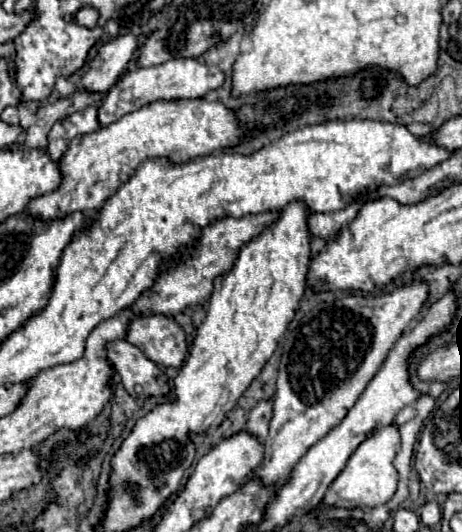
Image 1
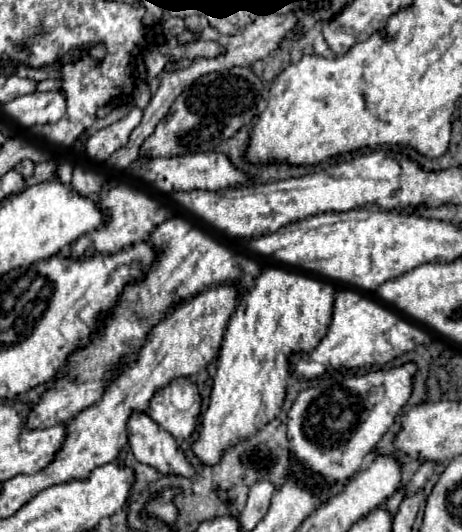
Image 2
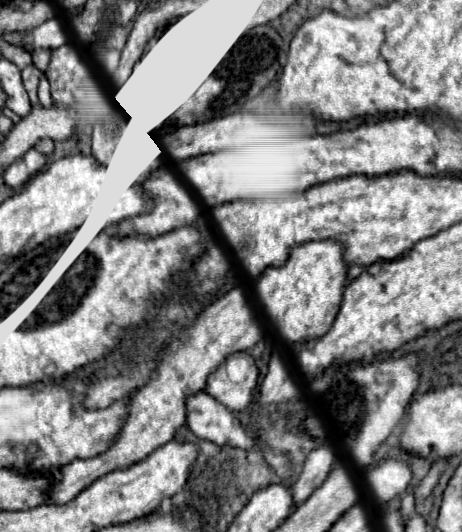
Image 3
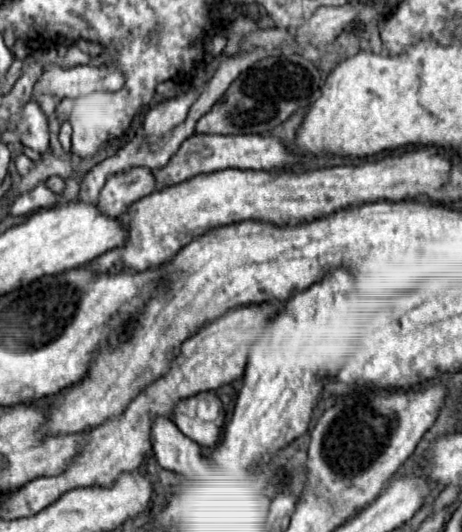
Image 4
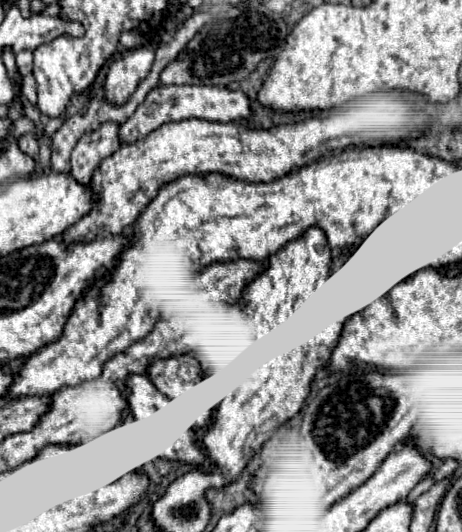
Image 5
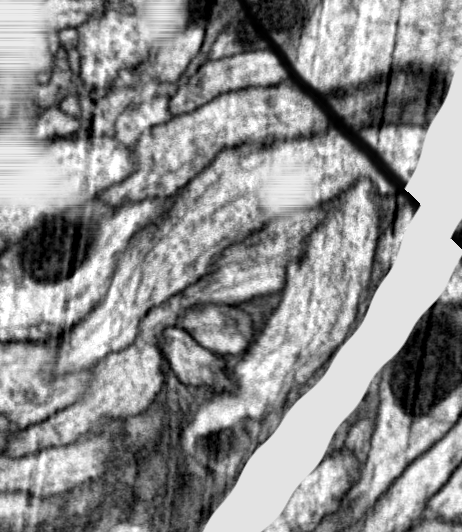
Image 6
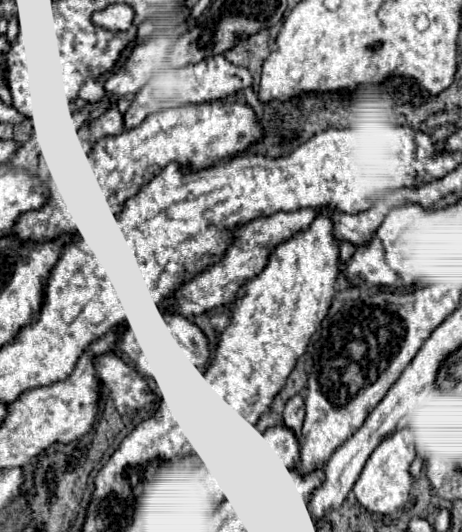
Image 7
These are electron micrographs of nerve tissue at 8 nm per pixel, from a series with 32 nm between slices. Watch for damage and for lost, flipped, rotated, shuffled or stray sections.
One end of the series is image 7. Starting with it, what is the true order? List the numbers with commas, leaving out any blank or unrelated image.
7, 1, 6, 5, 4, 2, 3

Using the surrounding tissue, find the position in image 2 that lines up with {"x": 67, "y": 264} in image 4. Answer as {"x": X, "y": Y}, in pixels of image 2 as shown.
{"x": 36, "y": 256}

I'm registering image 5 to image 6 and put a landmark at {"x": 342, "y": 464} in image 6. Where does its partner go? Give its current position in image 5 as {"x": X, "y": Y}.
{"x": 260, "y": 507}

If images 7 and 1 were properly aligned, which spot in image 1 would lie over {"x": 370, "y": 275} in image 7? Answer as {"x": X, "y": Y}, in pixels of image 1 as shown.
{"x": 339, "y": 275}

